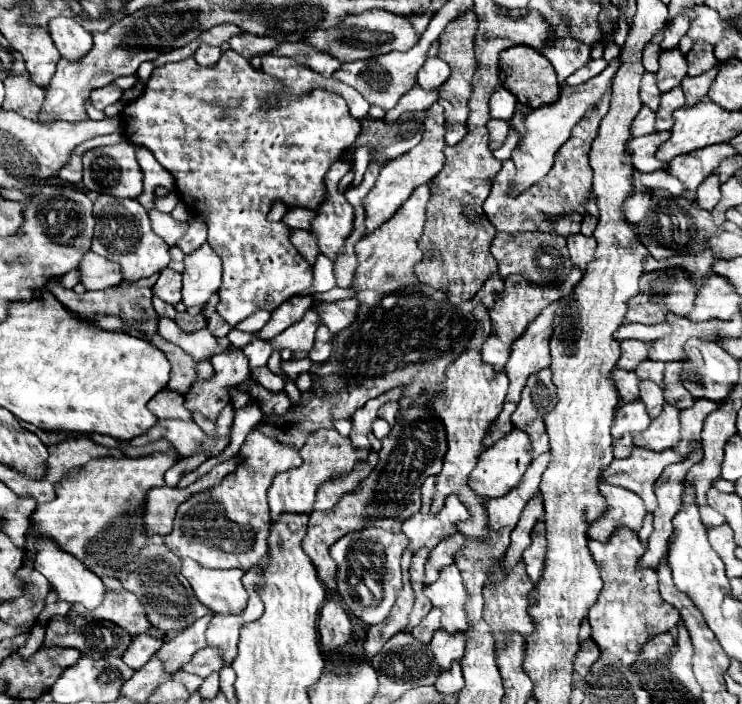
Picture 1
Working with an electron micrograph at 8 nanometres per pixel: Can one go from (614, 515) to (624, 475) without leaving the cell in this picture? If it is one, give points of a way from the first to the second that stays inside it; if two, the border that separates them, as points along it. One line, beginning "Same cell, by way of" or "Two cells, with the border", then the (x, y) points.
Two cells, with the border (602, 481), (635, 492), (637, 496), (640, 496), (640, 499), (643, 499), (645, 508), (648, 511)

